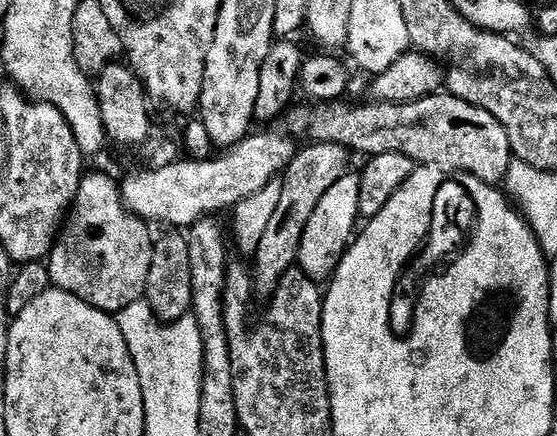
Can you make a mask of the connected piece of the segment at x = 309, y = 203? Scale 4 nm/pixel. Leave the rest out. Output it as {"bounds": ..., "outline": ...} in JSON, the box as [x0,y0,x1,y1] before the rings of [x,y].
{"bounds":[255,143,351,297],"outline":[[[309,143],[298,150],[297,156],[289,163],[283,172],[283,194],[279,206],[271,217],[270,223],[259,241],[259,249],[255,256],[255,287],[265,297],[277,294],[277,286],[288,271],[297,267],[299,245],[303,241],[303,229],[307,229],[307,221],[311,221],[311,213],[315,213],[315,205],[323,201],[323,193],[339,181],[350,170],[349,158],[351,152],[348,147],[341,147],[338,143]]]}

